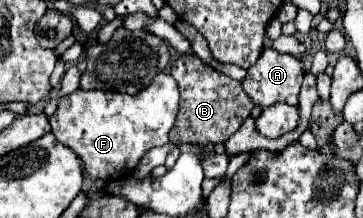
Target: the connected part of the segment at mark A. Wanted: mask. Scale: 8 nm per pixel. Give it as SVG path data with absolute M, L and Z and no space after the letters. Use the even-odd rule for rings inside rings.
M264 49L260 59L248 69L242 89L256 105L262 107L276 101L296 105L302 77L302 63L296 57L278 53L274 49Z

